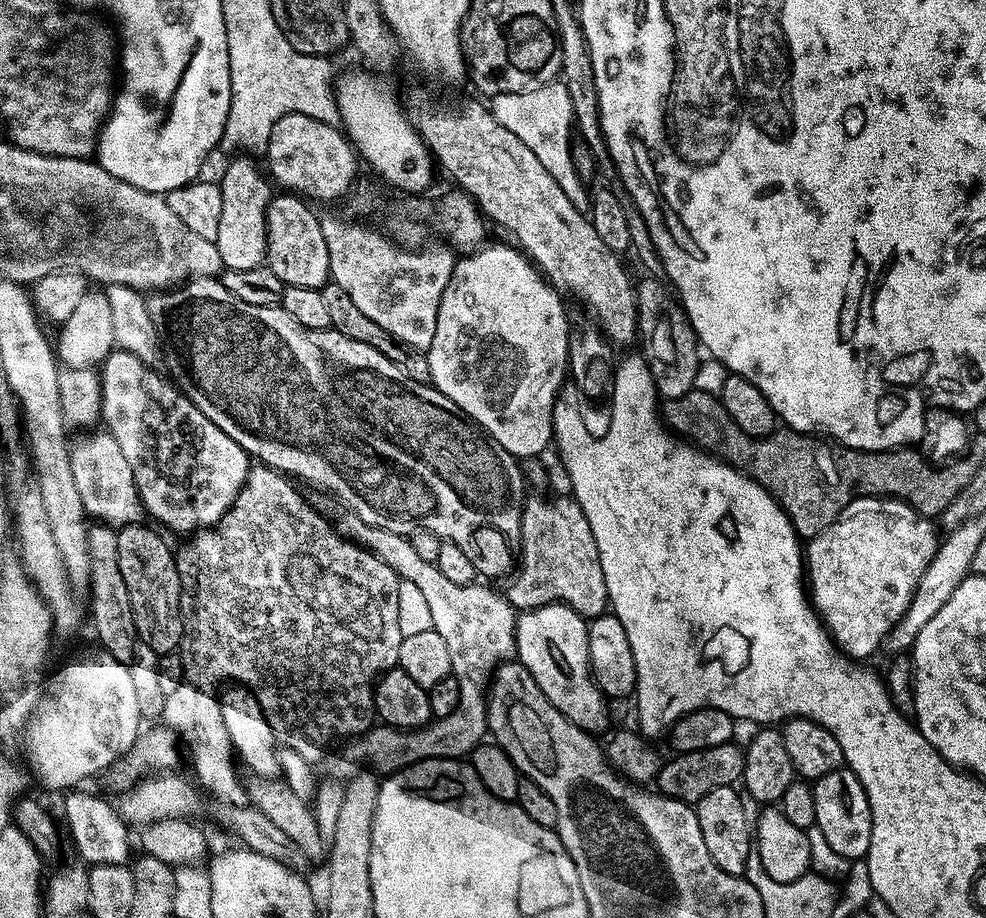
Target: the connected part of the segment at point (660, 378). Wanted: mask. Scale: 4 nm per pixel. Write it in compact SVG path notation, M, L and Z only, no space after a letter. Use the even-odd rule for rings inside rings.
M644 278L641 284L639 281L635 285L635 290L638 340L644 343L642 355L654 378L657 393L664 400L682 398L682 394L693 391L694 374L702 359L696 331L692 329L679 299L663 279Z

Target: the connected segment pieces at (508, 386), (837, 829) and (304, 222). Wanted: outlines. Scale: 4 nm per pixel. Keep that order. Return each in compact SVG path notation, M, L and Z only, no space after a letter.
M485 243L483 246L461 255L456 261L454 270L450 274L450 280L446 282L446 288L442 290L442 298L438 302L438 320L434 326L434 338L426 349L426 355L430 362L431 385L450 402L458 405L464 413L480 425L489 436L494 437L498 446L502 446L511 456L523 458L523 456L536 456L544 447L553 443L552 415L554 414L554 402L561 388L566 383L568 371L568 323L569 311L564 308L561 293L548 283L543 272L528 259L527 255L519 247L508 244Z
M841 766L835 772L815 781L812 793L816 811L815 827L825 836L826 842L849 862L867 857L872 833L872 815L862 782L858 782L850 769Z
M276 194L266 210L268 255L266 265L284 286L321 289L330 280L330 254L322 234L321 217L312 213L313 205L300 194Z

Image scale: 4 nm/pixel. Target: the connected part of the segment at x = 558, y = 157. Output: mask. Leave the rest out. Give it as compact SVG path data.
M559 80L545 81L530 90L521 92L507 92L491 97L490 111L506 130L510 130L516 137L522 138L530 150L534 150L539 161L546 167L554 180L562 186L566 196L570 198L576 209L587 211L590 206L590 192L587 185L580 179L575 168L572 153L574 138L573 106L566 86Z

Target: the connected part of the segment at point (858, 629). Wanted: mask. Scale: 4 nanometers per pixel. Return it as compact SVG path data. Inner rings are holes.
M857 496L855 497L837 516L834 522L830 522L830 526L826 526L817 534L811 537L806 544L806 584L810 589L810 603L816 615L822 621L824 627L827 629L829 636L832 637L837 648L840 649L843 655L857 661L867 661L867 656L875 654L879 648L888 639L888 633L902 618L902 614L910 606L914 590L918 586L918 582L922 578L922 574L926 570L926 566L930 566L930 562L934 558L936 549L938 547L938 536L936 540L937 525L933 523L927 516L920 515L915 512L909 504L905 504L903 500L895 498L885 498L882 496Z

